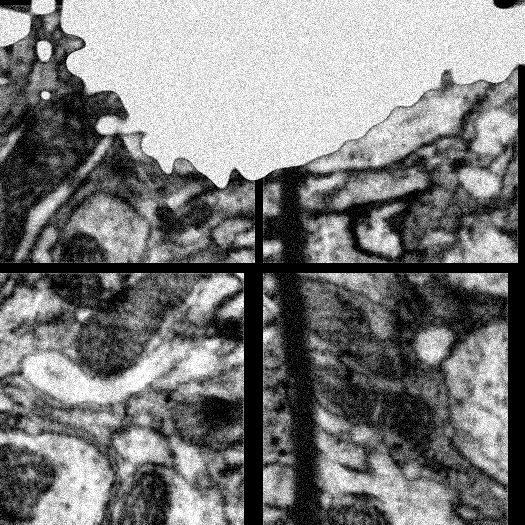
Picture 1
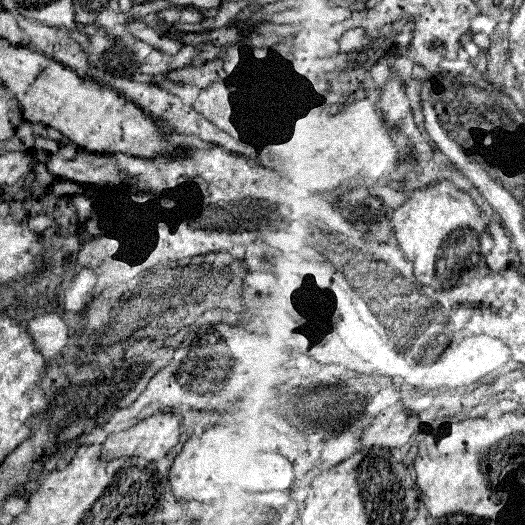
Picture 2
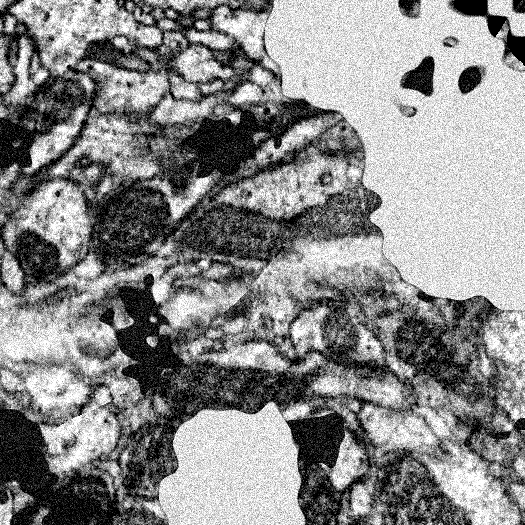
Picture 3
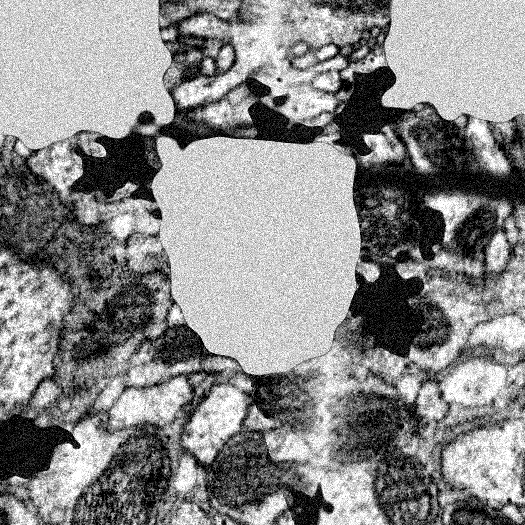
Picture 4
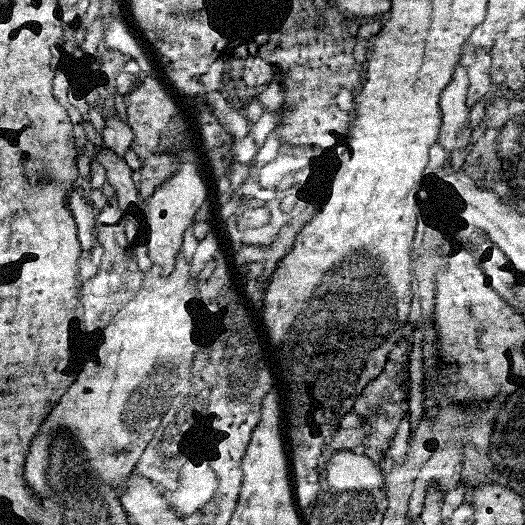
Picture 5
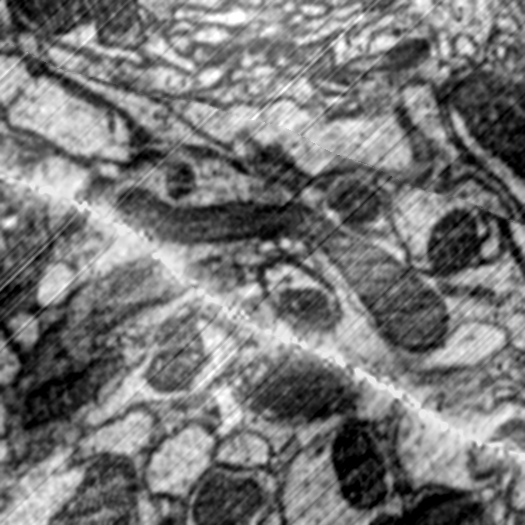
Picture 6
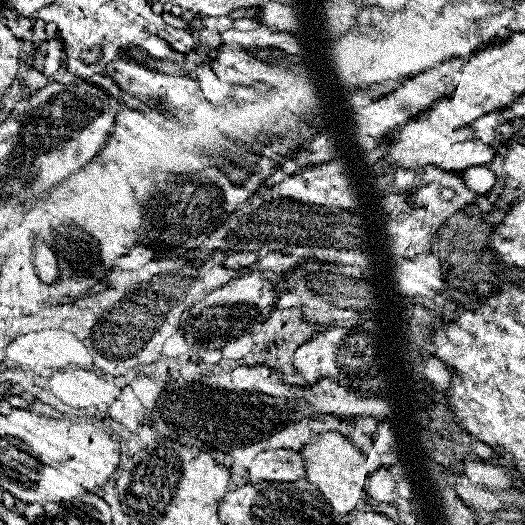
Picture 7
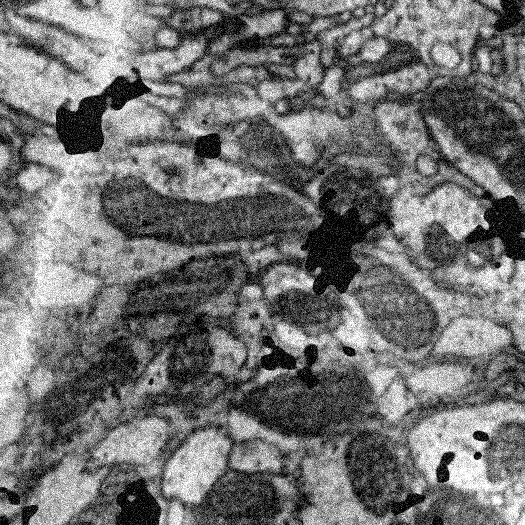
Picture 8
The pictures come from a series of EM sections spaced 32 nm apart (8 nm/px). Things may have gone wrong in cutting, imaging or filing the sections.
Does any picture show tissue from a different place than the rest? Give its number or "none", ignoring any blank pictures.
5

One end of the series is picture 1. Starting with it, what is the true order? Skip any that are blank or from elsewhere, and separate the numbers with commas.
1, 2, 6, 8, 7, 3, 4

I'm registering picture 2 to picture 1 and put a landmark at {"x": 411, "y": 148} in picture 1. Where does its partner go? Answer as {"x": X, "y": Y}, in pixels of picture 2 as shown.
{"x": 72, "y": 134}

